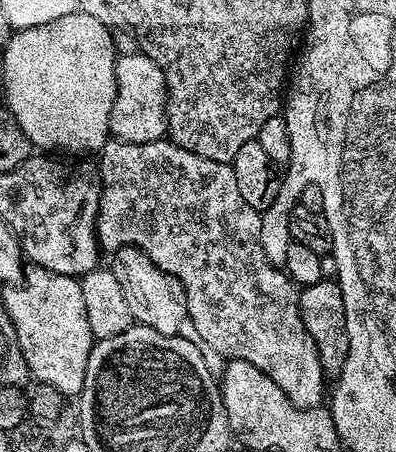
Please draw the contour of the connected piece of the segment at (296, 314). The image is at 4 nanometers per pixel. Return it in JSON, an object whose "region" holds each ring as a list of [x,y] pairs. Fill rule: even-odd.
{"region":[[[119,140],[105,142],[98,151],[100,158],[100,207],[96,217],[96,240],[104,252],[115,252],[133,246],[142,251],[162,272],[174,276],[186,292],[187,321],[194,324],[200,342],[214,348],[225,359],[246,360],[254,364],[294,404],[303,410],[314,410],[325,401],[324,377],[318,350],[300,315],[298,287],[283,269],[272,266],[259,240],[261,211],[250,208],[238,192],[231,165],[206,160],[171,140],[150,144],[130,144]]]}

